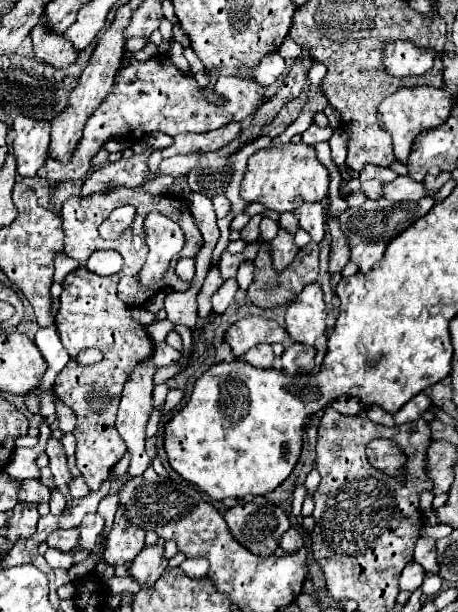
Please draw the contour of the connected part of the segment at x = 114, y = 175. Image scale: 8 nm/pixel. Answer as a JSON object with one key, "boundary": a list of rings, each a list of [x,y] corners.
{"boundary":[[[149,152],[135,154],[133,158],[121,158],[119,162],[109,162],[95,170],[89,178],[83,182],[81,196],[91,196],[95,192],[107,192],[115,188],[137,188],[143,182],[143,176],[147,172],[147,158]]]}

